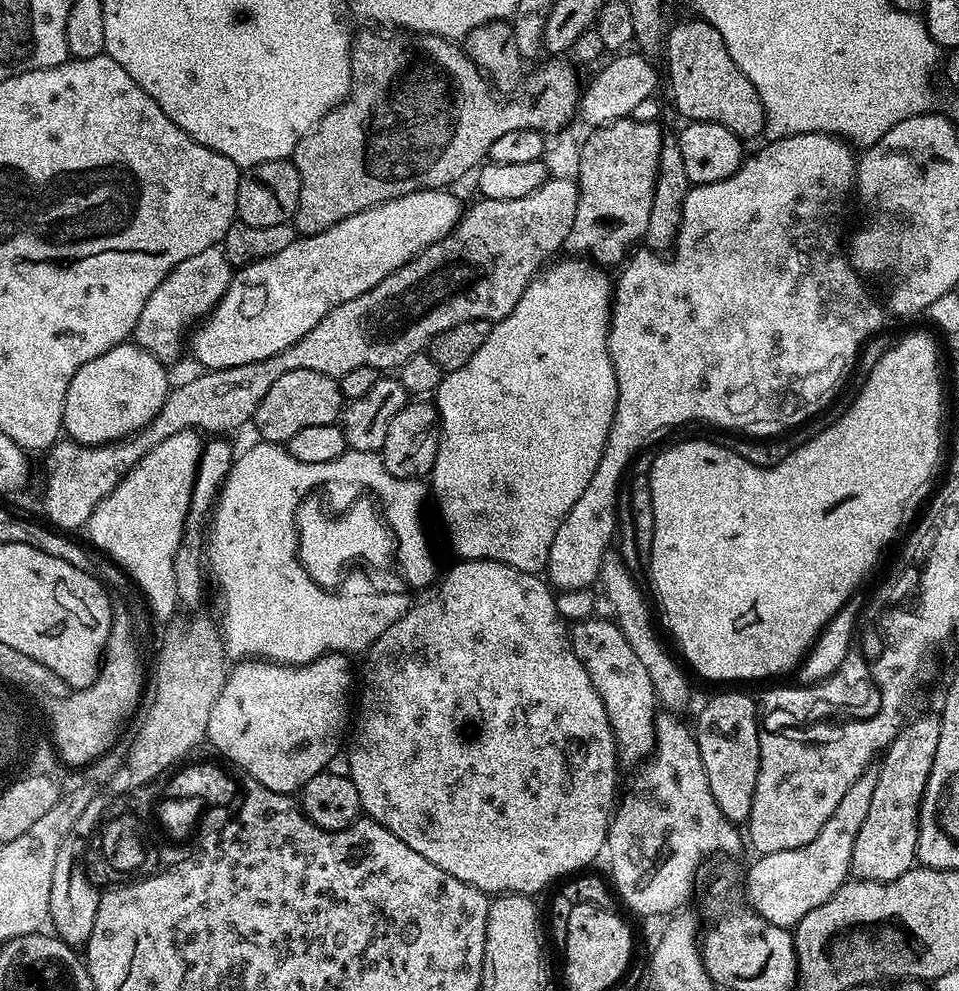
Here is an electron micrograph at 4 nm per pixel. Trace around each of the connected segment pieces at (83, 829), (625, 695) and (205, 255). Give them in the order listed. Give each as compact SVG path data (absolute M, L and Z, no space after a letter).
M93 795L81 817L72 827L74 838L65 838L58 846L58 858L54 858L54 879L50 881L50 906L48 918L50 928L62 942L66 942L72 948L83 949L87 945L90 934L94 934L94 918L98 918L98 902L101 889L88 881L88 875L84 873L82 861L84 859L85 841L103 821L105 811L96 808L96 797Z
M589 618L571 625L572 649L578 654L582 666L586 666L586 674L590 674L590 682L594 682L606 706L608 721L616 736L619 763L639 765L651 756L652 747L656 745L656 691L650 682L650 674L646 674L646 666L642 666L630 642L626 642L626 634L622 634L611 619L596 619Z
M220 246L202 250L202 254L194 254L194 258L186 258L186 262L174 266L174 270L170 274L166 274L166 278L162 282L158 282L158 290L154 290L154 294L150 294L150 298L146 298L146 306L142 306L142 314L136 323L135 343L160 360L171 362L179 354L180 347L183 344L185 347L186 333L189 329L203 320L226 294L233 275L234 266L229 262L228 255L225 254L223 247Z

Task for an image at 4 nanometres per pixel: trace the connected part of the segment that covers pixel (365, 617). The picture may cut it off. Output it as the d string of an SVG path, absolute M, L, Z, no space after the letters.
M256 442L253 448L235 457L215 502L210 516L210 531L206 536L206 564L209 569L212 567L212 576L220 587L218 627L224 637L224 651L233 661L259 658L273 660L276 664L309 664L330 652L364 654L371 648L373 640L390 630L390 626L408 612L404 600L392 600L392 596L388 596L388 600L368 600L368 604L364 604L364 600L332 600L332 596L316 592L316 588L304 580L304 572L296 568L296 560L292 560L292 531L298 527L298 513L305 503L300 492L304 492L304 488L312 488L316 480L324 480L324 476L356 476L356 480L368 480L368 484L384 496L384 504L392 504L392 520L400 520L396 528L400 528L400 544L404 544L407 555L404 568L408 568L408 576L412 576L412 580L424 589L437 579L436 560L432 557L432 548L424 533L424 520L420 517L424 512L424 496L426 500L426 488L420 480L394 478L374 452L346 450L330 462L298 462L298 458L288 453L287 447Z

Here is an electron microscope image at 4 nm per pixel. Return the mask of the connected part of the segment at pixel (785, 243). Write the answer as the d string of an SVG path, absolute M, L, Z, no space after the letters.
M824 132L787 136L765 145L757 156L749 155L739 170L730 174L730 178L689 187L680 215L680 231L676 233L674 251L671 253L673 256L669 260L663 260L659 251L643 250L636 257L633 255L619 269L621 272L617 280L615 277L612 314L608 321L608 353L618 382L618 402L604 453L598 462L598 470L594 470L590 486L582 490L582 498L578 498L578 502L570 506L570 514L562 518L554 534L554 542L550 542L546 579L553 589L569 592L579 588L592 588L599 581L600 567L605 556L609 555L611 548L608 547L611 546L612 535L616 532L616 491L620 488L620 479L623 478L624 471L630 468L634 457L643 453L644 447L655 436L660 436L671 428L680 428L683 424L741 428L744 431L741 433L748 438L776 438L781 434L788 434L791 428L796 428L799 424L807 425L833 403L832 395L835 394L840 379L847 372L849 375L853 371L860 349L883 329L880 327L884 324L886 312L881 301L879 304L868 293L868 288L864 285L867 283L859 272L852 269L852 262L842 251L842 244L840 248L840 224L836 221L836 216L843 214L848 192L850 196L854 188L858 160L855 155L852 157L853 145L841 140L839 136L827 136Z

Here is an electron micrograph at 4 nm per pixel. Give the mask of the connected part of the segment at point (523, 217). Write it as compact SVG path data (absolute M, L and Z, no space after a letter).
M550 178L542 186L538 186L538 190L534 190L534 194L526 194L526 198L510 198L510 202L498 202L497 200L477 199L477 204L472 209L465 211L461 215L460 222L449 236L442 238L438 242L434 242L434 246L430 246L422 254L415 256L412 261L406 266L402 266L394 274L390 274L386 278L382 278L382 282L378 282L378 286L374 286L374 290L366 290L366 294L358 294L358 298L350 298L350 302L342 302L342 306L338 306L334 310L330 310L330 314L326 314L326 318L322 318L322 322L318 322L318 326L314 326L314 330L310 330L310 334L306 334L298 342L294 342L294 346L290 346L286 350L282 350L277 356L266 358L257 364L247 364L246 366L234 366L233 368L217 368L215 370L204 370L193 380L188 380L185 384L180 384L171 389L166 398L166 402L162 402L162 410L158 410L156 417L144 427L141 432L136 432L133 436L127 436L124 440L115 440L112 444L77 444L74 440L67 438L61 439L59 442L47 449L44 460L44 512L53 520L51 523L57 529L68 530L66 528L83 529L88 523L90 514L95 510L97 504L100 504L112 493L118 486L118 482L122 482L122 478L128 473L133 466L146 455L151 448L158 446L158 442L166 442L166 438L170 438L170 434L178 434L182 430L191 428L199 430L201 433L207 434L228 434L224 432L232 432L235 428L240 428L245 423L251 421L253 414L258 410L258 402L262 402L266 390L270 390L270 386L274 386L274 382L278 382L278 378L282 378L282 374L286 374L290 370L318 370L327 376L339 378L342 374L346 374L349 370L354 370L358 366L370 366L377 370L383 368L399 369L401 364L406 362L406 358L414 358L414 354L425 351L428 346L428 341L432 340L438 334L442 334L442 330L450 330L450 326L458 326L458 322L474 322L475 320L487 320L495 322L506 318L510 314L510 310L514 310L514 306L518 306L518 298L522 298L522 294L526 290L526 286L536 273L541 271L557 255L555 254L559 248L563 249L568 242L568 235L574 226L574 210L578 206L578 198L580 197L580 189L575 179L556 180Z

